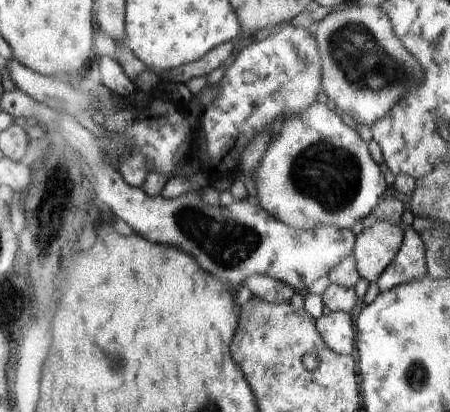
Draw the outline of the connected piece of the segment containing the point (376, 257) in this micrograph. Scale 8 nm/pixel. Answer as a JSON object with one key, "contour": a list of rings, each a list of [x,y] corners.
{"contour":[[[377,222],[356,235],[353,257],[360,277],[373,283],[395,259],[403,245],[404,231],[389,222]]]}

